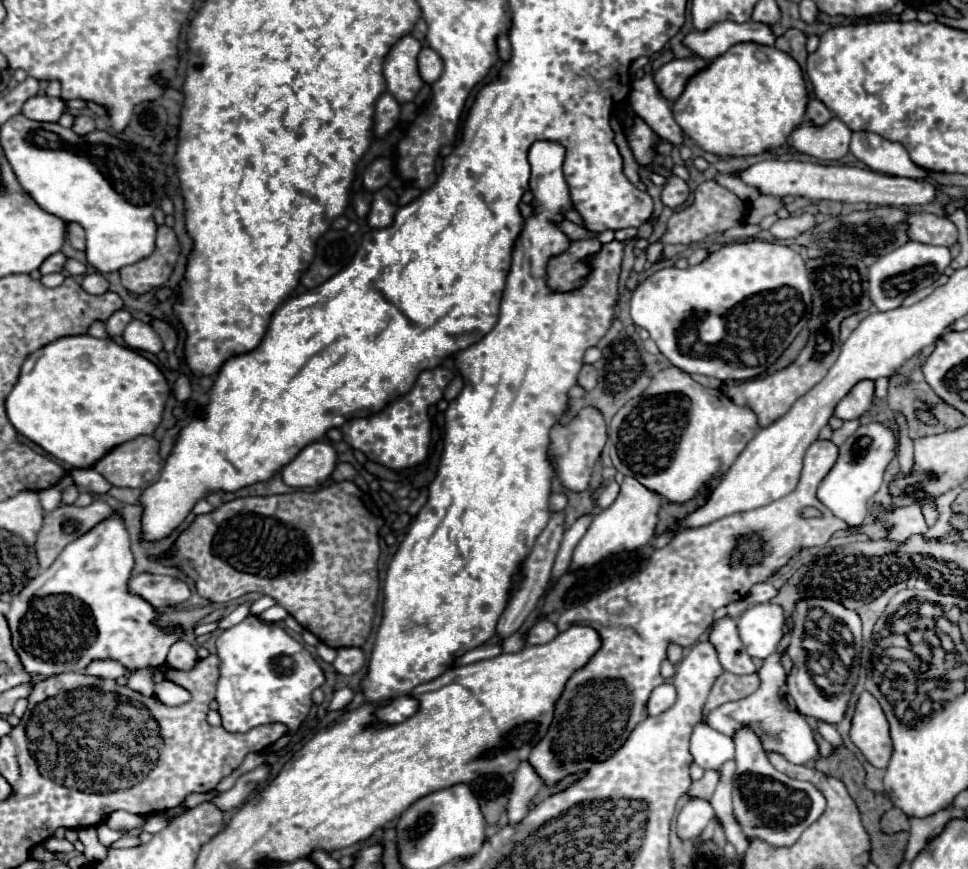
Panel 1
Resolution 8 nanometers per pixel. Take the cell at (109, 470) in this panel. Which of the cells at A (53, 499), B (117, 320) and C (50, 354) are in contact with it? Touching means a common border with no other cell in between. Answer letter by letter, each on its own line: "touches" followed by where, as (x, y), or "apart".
A: apart
B: apart
C: touches (119, 444)

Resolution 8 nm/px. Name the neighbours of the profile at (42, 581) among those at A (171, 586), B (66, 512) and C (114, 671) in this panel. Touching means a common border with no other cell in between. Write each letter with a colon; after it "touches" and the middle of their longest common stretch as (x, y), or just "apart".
A: touches (138, 595)
B: touches (76, 538)
C: touches (108, 658)

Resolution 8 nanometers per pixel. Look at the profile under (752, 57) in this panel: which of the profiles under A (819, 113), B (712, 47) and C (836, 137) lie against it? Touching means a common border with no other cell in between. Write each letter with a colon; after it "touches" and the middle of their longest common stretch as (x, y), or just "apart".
A: touches (806, 108)
B: touches (740, 42)
C: touches (794, 128)

